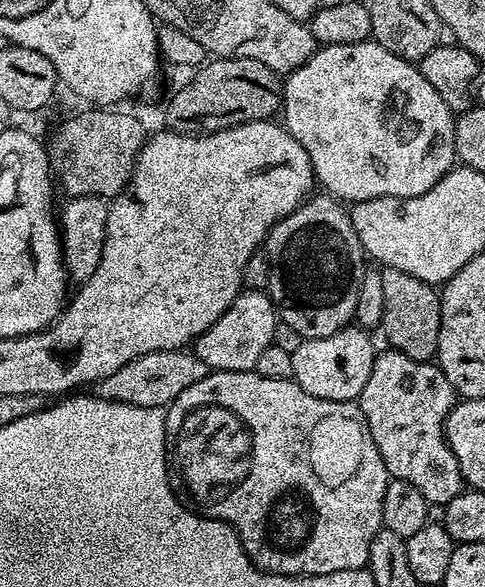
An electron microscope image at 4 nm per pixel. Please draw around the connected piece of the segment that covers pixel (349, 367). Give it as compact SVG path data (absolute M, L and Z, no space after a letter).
M349 326L326 338L304 340L298 350L291 352L291 379L302 386L306 394L314 394L314 398L355 401L362 386L366 386L366 378L370 378L370 370L378 355L377 349L372 349L372 340L368 336L371 335L365 329Z

